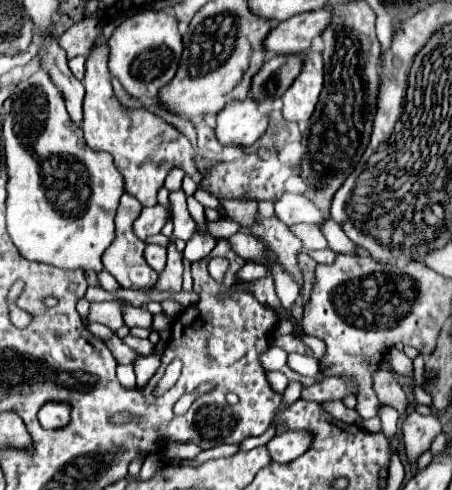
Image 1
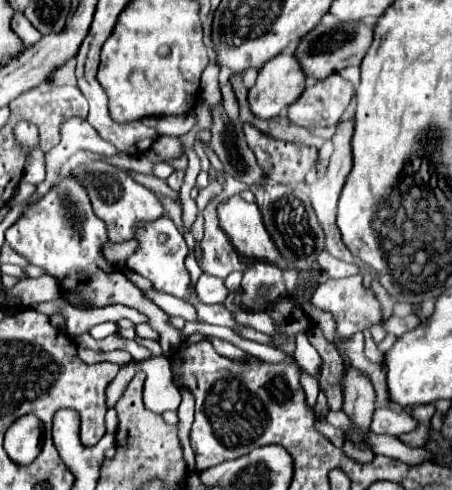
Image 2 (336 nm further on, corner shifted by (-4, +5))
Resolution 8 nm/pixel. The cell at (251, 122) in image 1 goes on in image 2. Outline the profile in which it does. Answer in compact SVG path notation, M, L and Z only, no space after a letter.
M281 52L259 70L257 82L247 94L249 110L261 120L279 116L283 108L301 96L305 80L295 56L291 52Z

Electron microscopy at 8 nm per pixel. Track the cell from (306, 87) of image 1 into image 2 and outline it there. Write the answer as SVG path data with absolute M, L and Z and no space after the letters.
M339 74L305 88L289 106L289 120L299 126L335 126L353 96L353 84Z

